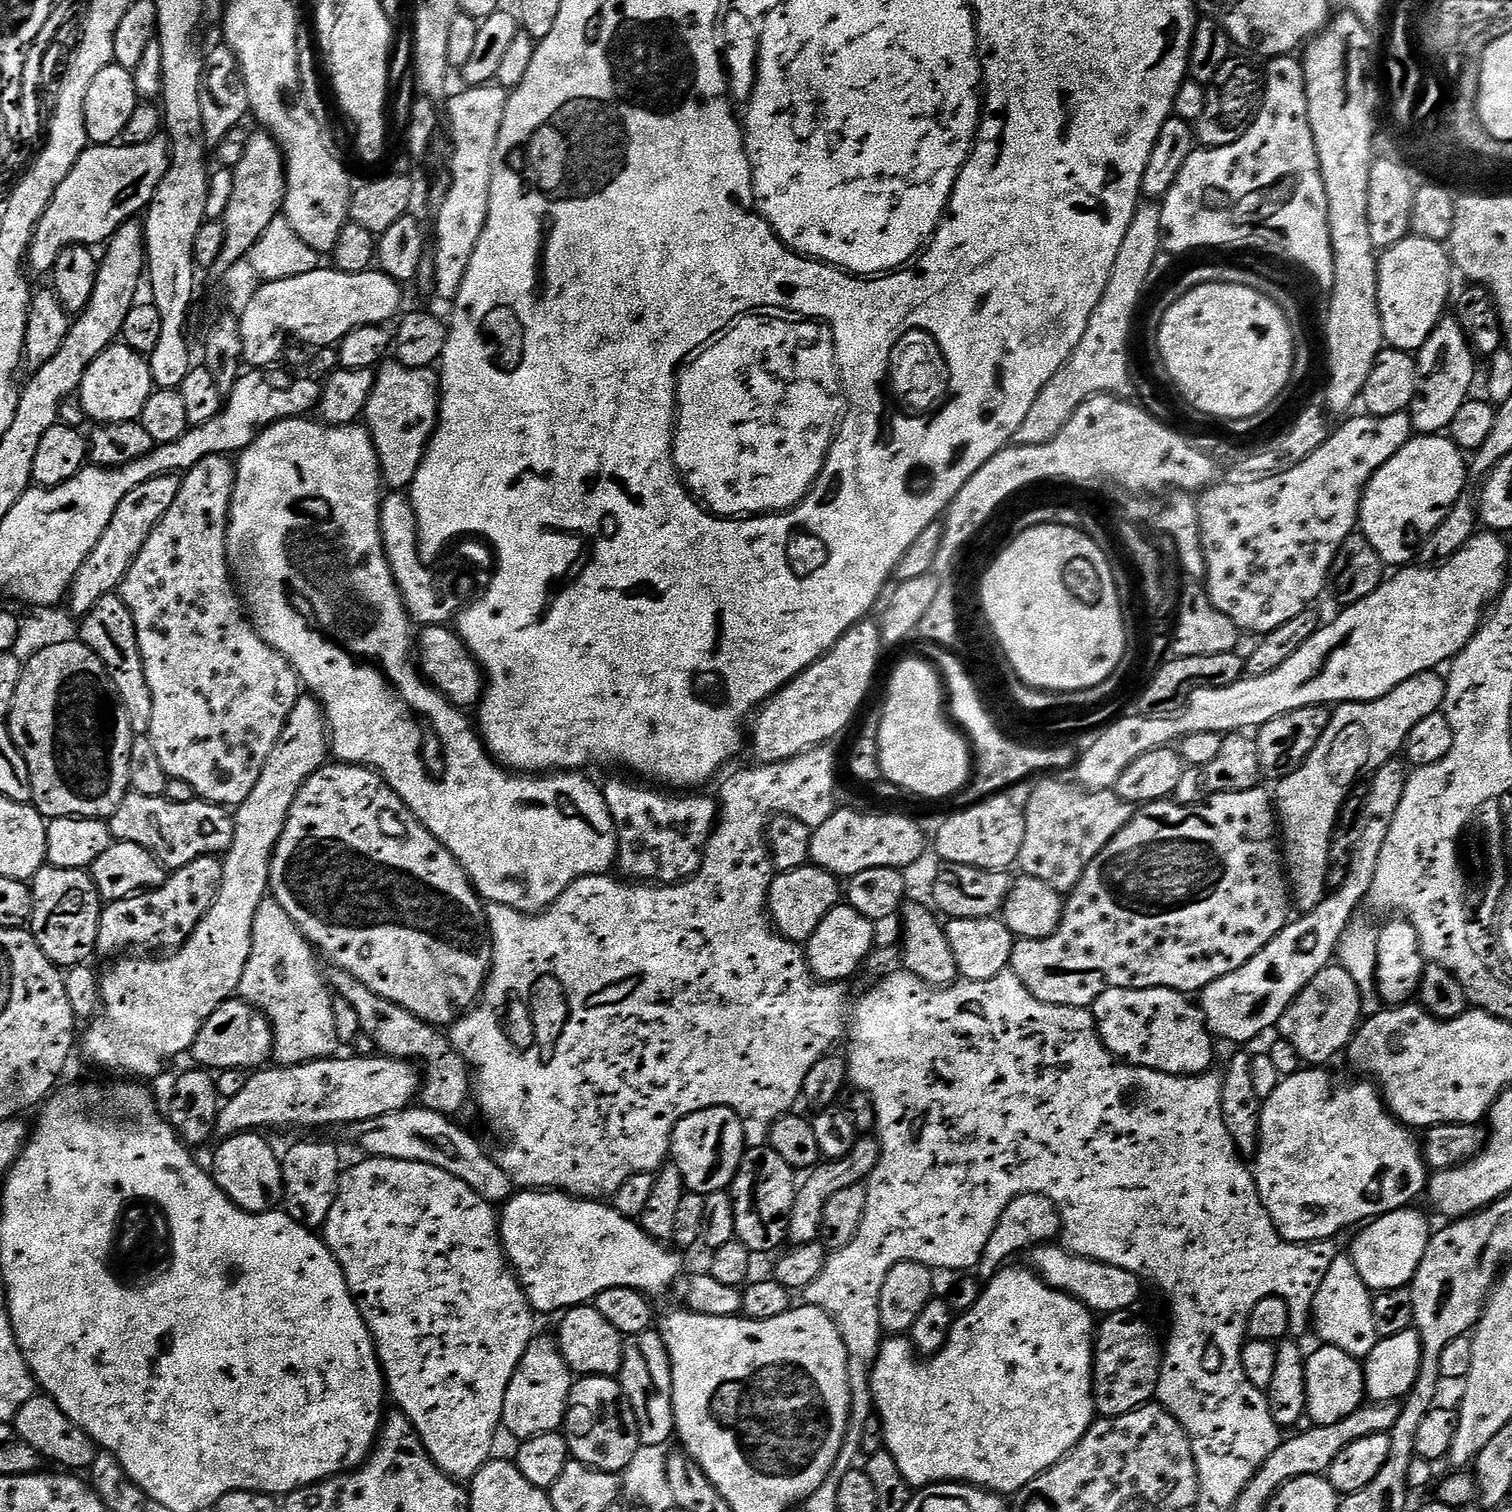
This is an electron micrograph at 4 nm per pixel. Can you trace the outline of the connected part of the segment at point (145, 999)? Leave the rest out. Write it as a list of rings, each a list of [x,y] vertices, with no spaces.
[[[302,694],[298,702],[294,702],[294,710],[290,710],[290,718],[286,718],[286,726],[274,742],[274,750],[270,750],[270,758],[266,758],[266,766],[262,766],[262,774],[258,774],[258,782],[254,782],[254,790],[246,797],[246,802],[235,805],[232,821],[234,822],[234,838],[227,852],[223,853],[222,882],[210,910],[198,922],[194,934],[171,954],[132,954],[127,958],[115,961],[113,968],[108,968],[100,976],[100,1002],[102,1015],[87,1025],[88,1033],[83,1033],[82,1048],[84,1056],[92,1064],[105,1064],[108,1068],[117,1068],[120,1072],[129,1072],[129,1077],[139,1078],[148,1082],[164,1068],[167,1060],[180,1056],[191,1049],[198,1038],[202,1026],[218,1010],[222,1004],[233,999],[240,987],[240,979],[246,970],[246,962],[252,957],[252,931],[254,930],[254,914],[258,914],[258,906],[269,895],[270,866],[272,855],[278,846],[278,838],[282,838],[282,830],[286,826],[286,818],[290,814],[290,806],[294,806],[294,798],[298,798],[298,790],[330,760],[330,729],[324,719],[324,707],[311,694]]]

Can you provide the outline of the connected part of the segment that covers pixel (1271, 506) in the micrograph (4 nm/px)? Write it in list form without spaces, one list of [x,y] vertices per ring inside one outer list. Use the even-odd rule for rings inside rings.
[[[1408,412],[1386,414],[1385,416],[1356,415],[1349,415],[1343,421],[1345,424],[1337,432],[1335,429],[1329,435],[1328,440],[1322,442],[1322,446],[1318,446],[1318,450],[1314,450],[1314,454],[1310,454],[1310,458],[1298,462],[1296,466],[1285,472],[1274,472],[1270,476],[1244,478],[1241,484],[1220,484],[1221,482],[1216,482],[1199,493],[1200,516],[1198,515],[1198,523],[1200,526],[1200,545],[1206,558],[1206,572],[1204,573],[1203,583],[1210,594],[1210,602],[1214,602],[1214,606],[1218,606],[1218,610],[1222,610],[1222,614],[1226,614],[1226,618],[1230,618],[1230,622],[1234,622],[1234,626],[1238,626],[1241,633],[1253,633],[1257,637],[1262,637],[1270,630],[1278,630],[1278,626],[1290,622],[1290,618],[1295,618],[1297,614],[1302,614],[1307,608],[1313,607],[1317,603],[1315,600],[1320,595],[1325,595],[1328,586],[1328,571],[1334,562],[1334,554],[1338,554],[1342,542],[1346,542],[1348,535],[1357,531],[1360,522],[1360,499],[1364,497],[1364,488],[1368,484],[1368,479],[1382,465],[1390,462],[1390,458],[1394,458],[1394,454],[1398,454],[1398,450],[1402,450],[1405,442],[1412,439],[1414,435],[1412,417]]]

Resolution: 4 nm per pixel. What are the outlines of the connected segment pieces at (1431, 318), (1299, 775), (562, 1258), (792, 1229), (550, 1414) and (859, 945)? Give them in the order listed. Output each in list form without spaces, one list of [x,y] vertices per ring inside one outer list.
[[[1409,234],[1394,246],[1383,249],[1379,253],[1376,265],[1378,266],[1378,314],[1382,318],[1384,343],[1389,348],[1415,354],[1424,345],[1434,326],[1445,315],[1444,307],[1447,304],[1449,307],[1450,304],[1448,291],[1452,288],[1454,269],[1450,263],[1448,249],[1444,244],[1430,242],[1430,238]]]
[[[1439,671],[1414,674],[1414,678],[1406,678],[1390,694],[1370,702],[1357,704],[1341,704],[1328,717],[1328,725],[1318,738],[1318,746],[1310,750],[1310,754],[1298,766],[1279,781],[1274,788],[1274,807],[1278,813],[1278,832],[1282,837],[1282,859],[1286,865],[1286,875],[1290,885],[1294,904],[1300,907],[1301,913],[1317,908],[1329,891],[1328,855],[1332,852],[1332,831],[1336,828],[1336,819],[1340,816],[1340,807],[1348,796],[1348,788],[1356,784],[1356,779],[1365,772],[1371,774],[1382,767],[1385,762],[1401,755],[1406,738],[1422,718],[1441,711],[1444,707],[1445,677]]]
[[[520,1190],[502,1205],[498,1219],[500,1244],[517,1280],[530,1290],[530,1300],[537,1313],[587,1305],[595,1301],[602,1290],[610,1290],[610,1286],[637,1288],[639,1292],[656,1298],[659,1292],[667,1288],[669,1291],[685,1271],[684,1260],[680,1257],[683,1255],[679,1251],[648,1236],[633,1217],[618,1214],[618,1210],[608,1202],[581,1200],[579,1196],[555,1190]]]
[[[861,1135],[856,1141],[854,1150],[846,1154],[846,1158],[837,1160],[824,1160],[816,1165],[803,1177],[802,1183],[796,1189],[794,1206],[790,1214],[788,1223],[788,1240],[793,1245],[809,1244],[811,1240],[817,1239],[822,1226],[822,1214],[826,1210],[826,1202],[834,1198],[834,1194],[839,1194],[841,1190],[846,1190],[846,1186],[854,1186],[867,1181],[868,1175],[876,1169],[880,1161],[880,1142],[875,1135]]]
[[[533,1335],[526,1354],[522,1354],[514,1378],[506,1390],[503,1431],[517,1436],[517,1441],[532,1440],[547,1432],[560,1432],[568,1414],[568,1395],[574,1383],[574,1373],[564,1361],[560,1345],[548,1336]]]
[[[841,902],[836,905],[822,922],[818,922],[818,930],[806,941],[808,969],[813,977],[820,982],[848,982],[859,968],[865,967],[866,961],[874,951],[877,925],[867,920],[858,910],[854,910]]]

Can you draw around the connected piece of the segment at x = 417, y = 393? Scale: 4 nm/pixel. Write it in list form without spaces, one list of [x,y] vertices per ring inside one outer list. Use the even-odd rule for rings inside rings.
[[[388,358],[375,369],[375,374],[374,390],[370,390],[370,402],[366,402],[362,420],[376,447],[383,483],[389,489],[404,490],[411,485],[412,479],[418,474],[428,443],[436,432],[436,423],[440,421],[440,373],[432,366],[407,368],[395,358]]]

